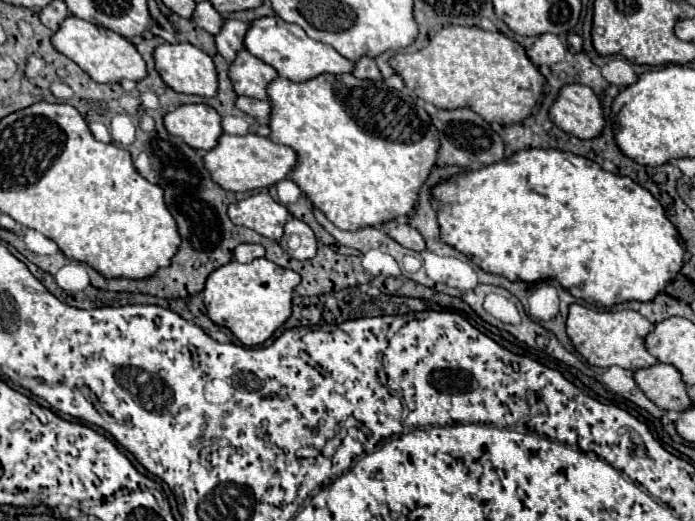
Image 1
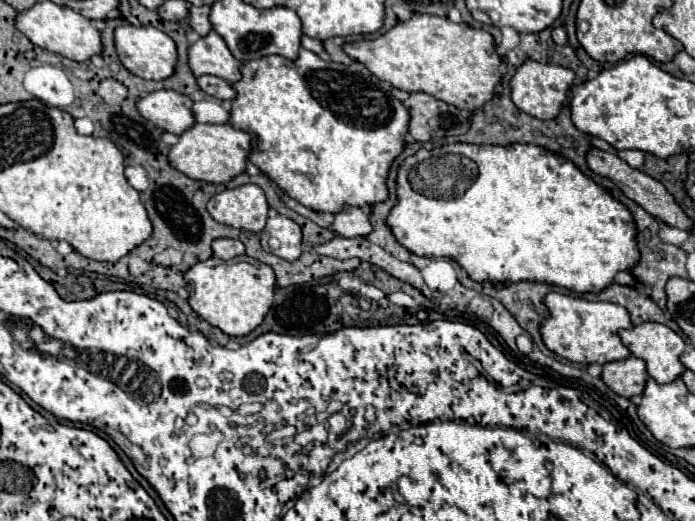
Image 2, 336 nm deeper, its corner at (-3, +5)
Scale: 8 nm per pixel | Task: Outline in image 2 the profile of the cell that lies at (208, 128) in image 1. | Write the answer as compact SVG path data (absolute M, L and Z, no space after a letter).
M161 89L139 99L137 109L147 121L155 123L157 127L181 135L195 125L191 105L191 97L183 97L183 93Z

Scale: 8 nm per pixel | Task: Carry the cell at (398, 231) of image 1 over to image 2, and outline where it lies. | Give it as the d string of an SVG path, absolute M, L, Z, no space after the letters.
M343 207L343 211L335 215L333 229L343 237L367 237L367 233L371 233L369 213L359 207Z

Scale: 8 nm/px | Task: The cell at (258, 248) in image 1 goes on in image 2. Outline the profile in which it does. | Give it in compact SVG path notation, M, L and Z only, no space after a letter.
M215 239L213 255L219 259L231 259L245 253L245 245L239 239Z

